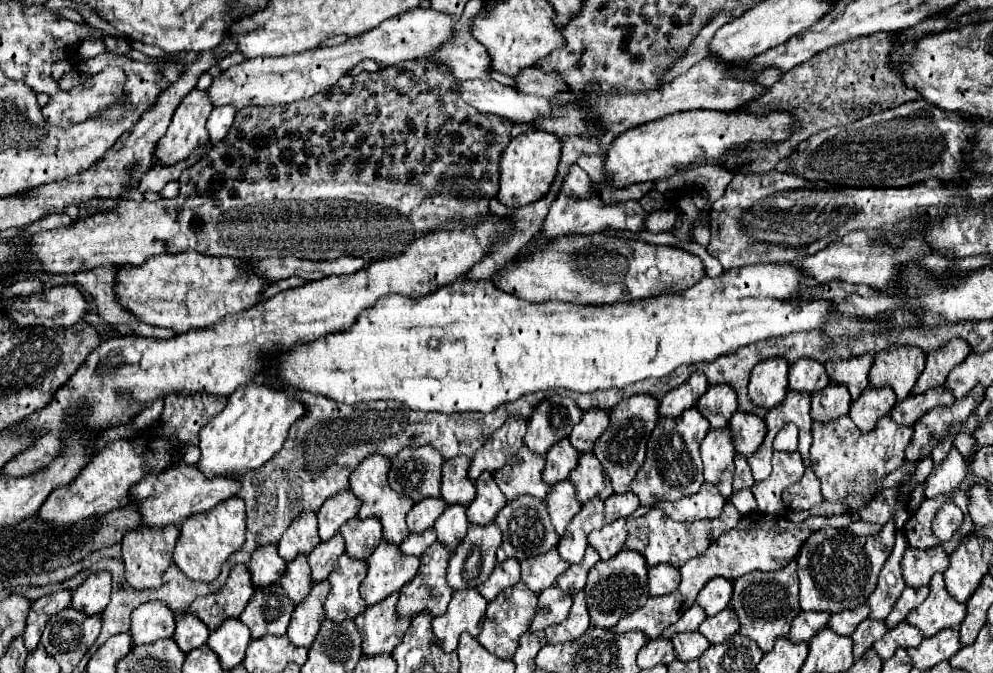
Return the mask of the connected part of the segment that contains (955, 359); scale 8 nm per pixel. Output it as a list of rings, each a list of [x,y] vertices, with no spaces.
[[[952,339],[942,349],[928,353],[926,355],[926,369],[918,377],[918,381],[916,381],[914,389],[912,389],[912,395],[924,393],[924,391],[934,389],[934,387],[940,387],[946,381],[948,373],[958,363],[962,363],[968,357],[968,353],[970,353],[970,347],[962,339]]]

